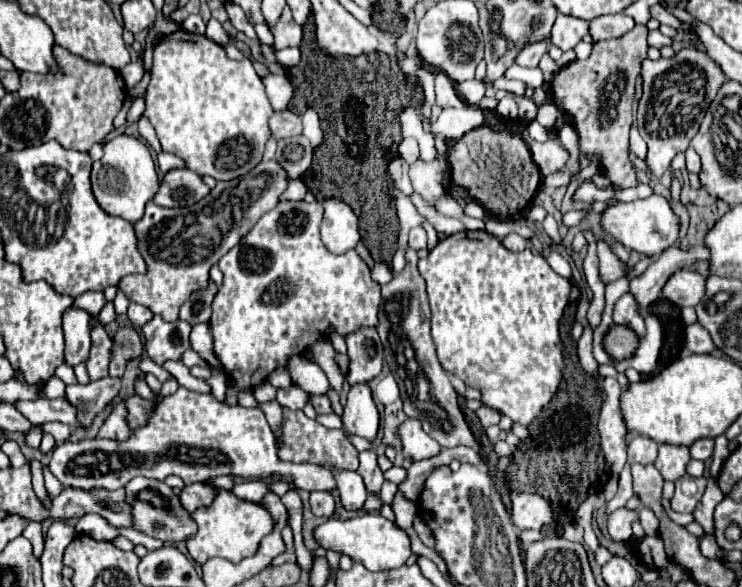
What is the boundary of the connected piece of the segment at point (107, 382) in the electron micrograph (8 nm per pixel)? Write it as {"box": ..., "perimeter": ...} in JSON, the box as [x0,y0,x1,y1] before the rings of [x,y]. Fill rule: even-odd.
{"box":[65,377,121,429],"perimeter":[[[103,377],[97,381],[89,381],[87,385],[75,383],[65,387],[65,399],[77,409],[79,429],[91,427],[93,419],[99,411],[103,411],[119,393],[121,383],[113,377]]]}

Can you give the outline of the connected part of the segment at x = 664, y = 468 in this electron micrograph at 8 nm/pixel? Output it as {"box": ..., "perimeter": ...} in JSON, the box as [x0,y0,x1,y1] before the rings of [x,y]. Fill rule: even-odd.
{"box":[655,445,689,481],"perimeter":[[[659,445],[655,467],[665,481],[677,481],[685,475],[685,465],[689,459],[689,449],[683,445]]]}

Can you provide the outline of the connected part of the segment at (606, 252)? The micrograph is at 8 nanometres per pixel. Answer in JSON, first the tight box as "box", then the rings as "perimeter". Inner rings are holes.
{"box":[597,239,627,285],"perimeter":[[[603,239],[597,241],[597,257],[599,257],[599,275],[605,285],[613,283],[625,275],[627,265],[617,255],[611,253],[611,249],[603,243]]]}

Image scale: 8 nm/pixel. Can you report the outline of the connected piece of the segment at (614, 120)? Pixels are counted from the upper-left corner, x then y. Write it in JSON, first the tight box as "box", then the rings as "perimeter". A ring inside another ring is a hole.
{"box":[551,25,647,187],"perimeter":[[[635,25],[633,31],[625,33],[619,39],[607,39],[597,41],[593,45],[593,53],[585,61],[573,61],[567,67],[559,69],[559,73],[551,79],[551,99],[553,103],[567,113],[571,119],[577,135],[579,135],[579,169],[585,169],[591,163],[591,157],[595,155],[599,161],[599,169],[611,179],[617,187],[635,187],[637,177],[635,169],[629,161],[629,127],[633,121],[631,115],[631,101],[635,93],[635,79],[639,77],[639,61],[647,57],[647,27]]]}

